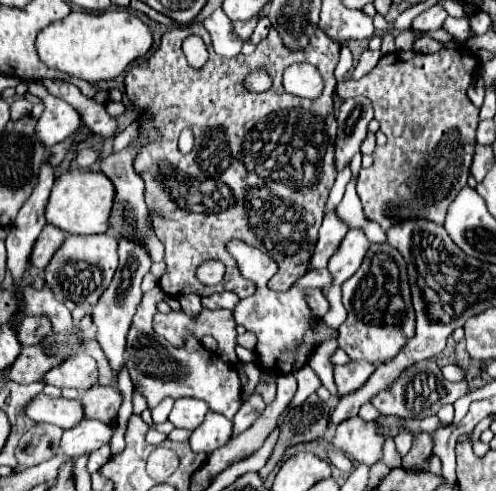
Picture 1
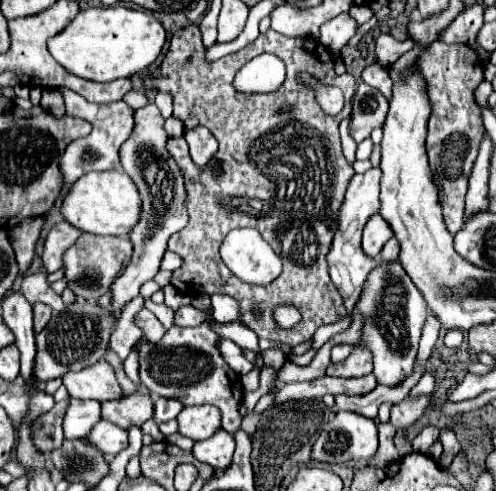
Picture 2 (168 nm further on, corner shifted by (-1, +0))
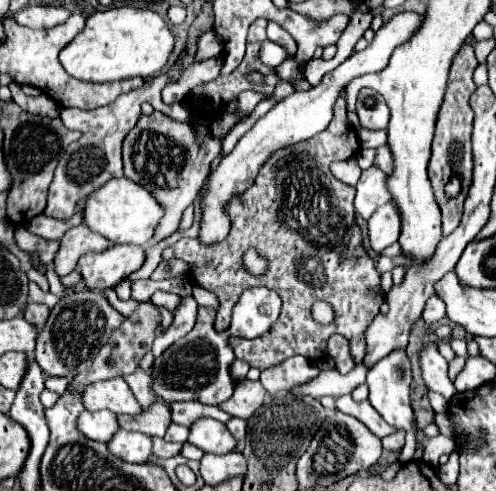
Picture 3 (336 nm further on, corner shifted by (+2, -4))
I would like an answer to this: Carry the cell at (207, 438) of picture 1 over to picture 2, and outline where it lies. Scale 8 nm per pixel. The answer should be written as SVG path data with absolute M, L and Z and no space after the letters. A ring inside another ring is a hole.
M215 432L215 436L207 440L199 440L193 446L193 456L201 462L207 462L215 470L223 470L225 466L231 464L231 456L235 452L235 438L229 432Z

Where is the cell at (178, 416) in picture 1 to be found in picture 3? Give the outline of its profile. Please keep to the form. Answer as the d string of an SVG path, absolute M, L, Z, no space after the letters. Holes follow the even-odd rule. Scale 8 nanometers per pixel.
M200 418L190 428L188 442L212 454L228 454L228 452L238 452L242 448L240 442L228 432L228 428L212 418Z

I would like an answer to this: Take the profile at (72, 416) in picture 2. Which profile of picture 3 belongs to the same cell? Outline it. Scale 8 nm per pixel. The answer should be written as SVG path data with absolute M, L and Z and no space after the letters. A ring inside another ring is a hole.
M98 410L98 412L82 412L78 418L78 430L90 440L108 442L118 432L120 424L114 412Z

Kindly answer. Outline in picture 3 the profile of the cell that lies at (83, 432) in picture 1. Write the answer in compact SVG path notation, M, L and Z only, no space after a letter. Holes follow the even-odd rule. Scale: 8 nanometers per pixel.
M118 430L116 436L108 442L108 448L112 454L120 456L122 460L142 464L142 462L148 462L152 454L152 436L140 434L140 432Z

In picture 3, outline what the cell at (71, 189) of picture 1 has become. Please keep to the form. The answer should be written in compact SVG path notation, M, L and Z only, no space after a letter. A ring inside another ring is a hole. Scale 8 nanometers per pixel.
M114 178L106 182L100 190L96 190L84 208L84 224L92 228L96 234L108 238L112 244L138 244L144 246L152 240L156 224L164 216L164 206L154 200L150 192L146 192L140 184L134 184L128 178Z

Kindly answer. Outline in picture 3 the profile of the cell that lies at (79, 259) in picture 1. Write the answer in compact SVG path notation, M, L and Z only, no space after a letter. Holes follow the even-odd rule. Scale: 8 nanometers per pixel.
M110 246L104 252L90 252L80 258L78 272L90 290L114 288L122 278L140 270L144 264L144 250L140 246Z

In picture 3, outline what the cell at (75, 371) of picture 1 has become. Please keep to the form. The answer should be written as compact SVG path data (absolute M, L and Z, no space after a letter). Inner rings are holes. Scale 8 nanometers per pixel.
M112 378L88 384L82 396L84 406L90 412L112 410L116 414L140 414L142 406L134 398L130 386L124 378Z

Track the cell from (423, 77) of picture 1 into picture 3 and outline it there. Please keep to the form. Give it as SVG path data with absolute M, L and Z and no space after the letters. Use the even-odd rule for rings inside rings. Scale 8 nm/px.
M464 44L460 48L460 52L454 58L454 64L450 68L450 78L448 78L448 90L444 96L444 104L440 108L438 114L438 122L436 122L436 134L434 134L434 142L432 142L432 158L428 164L428 178L432 182L434 188L434 196L436 202L442 210L442 230L444 236L448 236L450 232L454 232L454 228L460 224L462 214L464 214L464 200L468 194L468 184L472 182L472 144L470 144L470 132L472 132L474 112L470 108L470 96L476 90L474 82L472 82L472 74L476 70L478 62L474 58L474 48L470 44ZM454 170L464 174L464 184L462 184L462 196L448 200L444 194L444 186L450 180L450 176L454 174Z

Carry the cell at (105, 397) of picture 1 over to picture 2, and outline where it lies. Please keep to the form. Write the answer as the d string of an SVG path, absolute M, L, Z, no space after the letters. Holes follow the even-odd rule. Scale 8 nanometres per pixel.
M129 394L119 400L101 402L103 420L117 424L119 428L129 428L131 424L141 426L153 416L153 400L149 394Z

